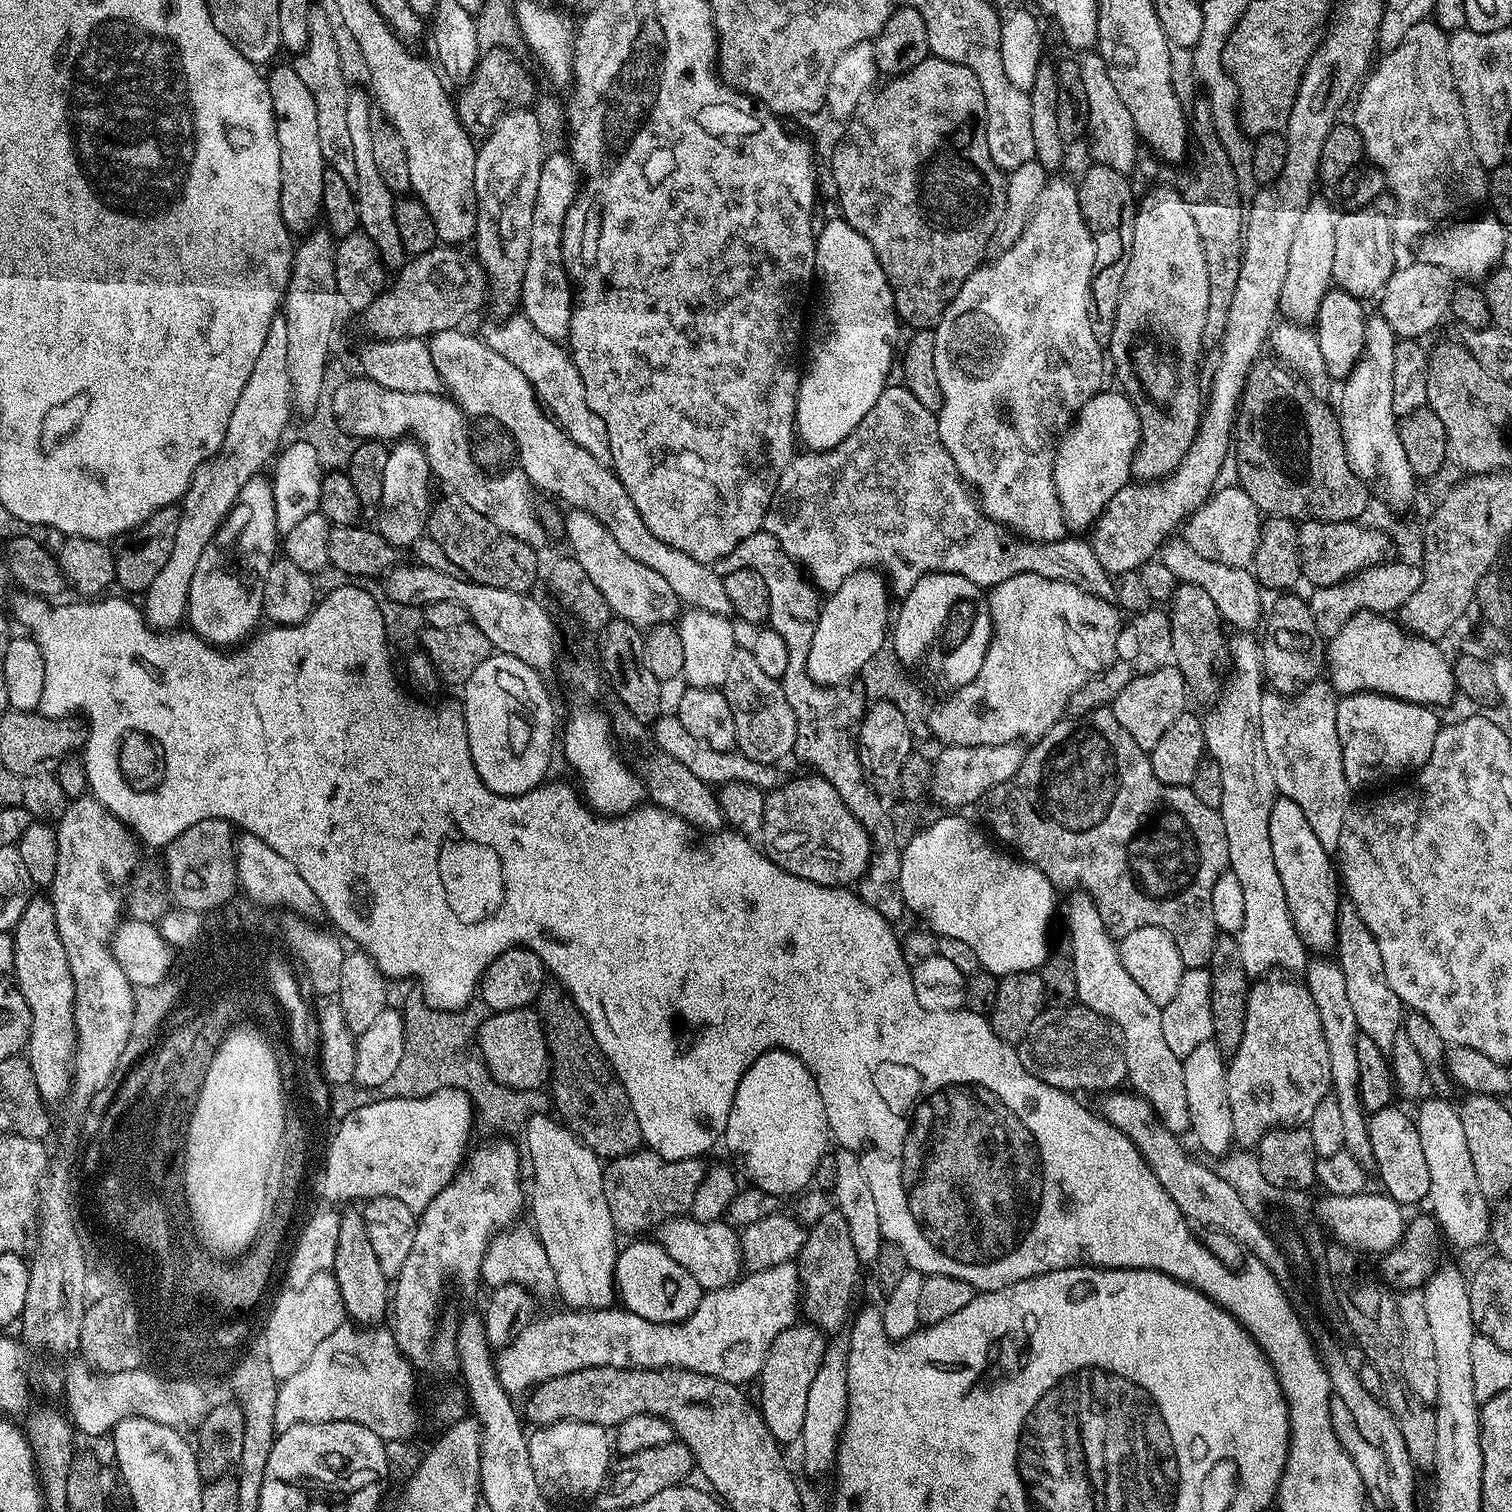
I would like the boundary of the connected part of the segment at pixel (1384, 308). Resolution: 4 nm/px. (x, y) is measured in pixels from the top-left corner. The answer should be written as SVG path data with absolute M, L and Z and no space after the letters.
M1412 262L1403 268L1397 267L1384 289L1378 296L1379 315L1390 322L1390 326L1400 338L1424 338L1440 324L1443 316L1449 315L1448 307L1454 287L1454 277L1441 266Z

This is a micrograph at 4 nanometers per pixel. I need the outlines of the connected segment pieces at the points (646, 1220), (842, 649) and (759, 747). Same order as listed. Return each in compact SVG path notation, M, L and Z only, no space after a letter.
M637 1150L626 1154L625 1156L619 1156L613 1160L607 1161L603 1165L604 1170L604 1193L606 1194L606 1202L610 1206L610 1214L612 1215L612 1221L616 1227L617 1233L624 1234L624 1232L640 1232L636 1234L644 1234L647 1228L652 1228L652 1230L659 1229L661 1224L665 1224L667 1220L675 1220L676 1217L691 1213L692 1203L694 1202L694 1194L698 1190L698 1186L702 1182L704 1173L706 1171L706 1164L703 1159L697 1158L694 1160L667 1160L662 1158L657 1152L651 1150Z
M860 568L823 601L814 638L810 638L810 654L806 658L808 677L815 684L840 686L851 681L848 680L851 676L859 677L866 662L874 658L877 650L885 647L886 633L890 628L888 596L890 588L885 577L875 568Z
M744 646L737 647L736 653L730 658L730 667L726 670L726 678L722 685L726 702L730 702L730 714L734 714L734 734L736 748L746 758L763 764L779 765L783 756L791 757L796 747L796 719L790 710L790 702L786 702L783 683L776 680L760 665L760 660L752 652L747 652Z

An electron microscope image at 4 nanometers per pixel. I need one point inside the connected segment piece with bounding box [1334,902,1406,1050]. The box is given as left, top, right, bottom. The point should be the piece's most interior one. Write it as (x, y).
(1379, 1013)

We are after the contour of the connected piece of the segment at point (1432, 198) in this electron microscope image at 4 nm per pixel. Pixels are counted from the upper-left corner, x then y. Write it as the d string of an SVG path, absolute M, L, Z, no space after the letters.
M1431 19L1418 22L1406 30L1406 36L1398 42L1398 46L1387 49L1383 53L1384 57L1367 73L1366 79L1359 85L1358 95L1355 97L1356 117L1354 123L1358 134L1364 140L1364 155L1375 167L1384 171L1384 183L1387 191L1396 200L1396 216L1392 220L1393 238L1397 245L1415 245L1421 237L1424 237L1437 226L1443 225L1447 216L1452 216L1455 212L1460 212L1463 208L1468 208L1471 204L1484 204L1488 198L1488 172L1478 162L1478 154L1474 154L1474 146L1470 142L1470 130L1466 126L1466 114L1460 101L1458 90L1454 86L1454 78L1450 70L1450 58L1448 57L1448 36Z

